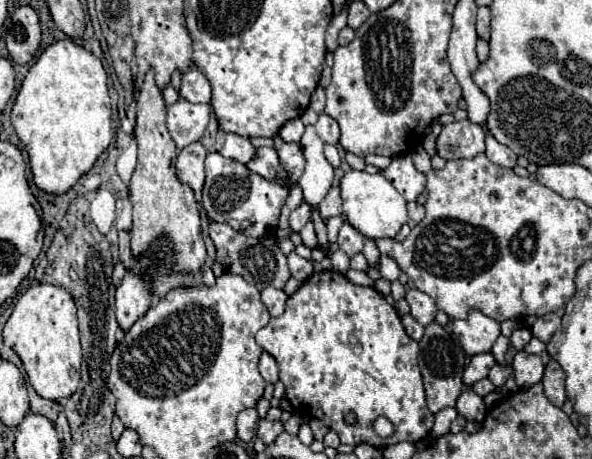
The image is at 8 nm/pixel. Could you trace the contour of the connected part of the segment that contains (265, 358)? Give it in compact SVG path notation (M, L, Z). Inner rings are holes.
M263 352L263 354L261 354L261 360L259 360L259 372L261 372L261 376L263 376L267 382L271 382L271 384L277 382L279 368L277 368L275 358L273 358L269 352Z

